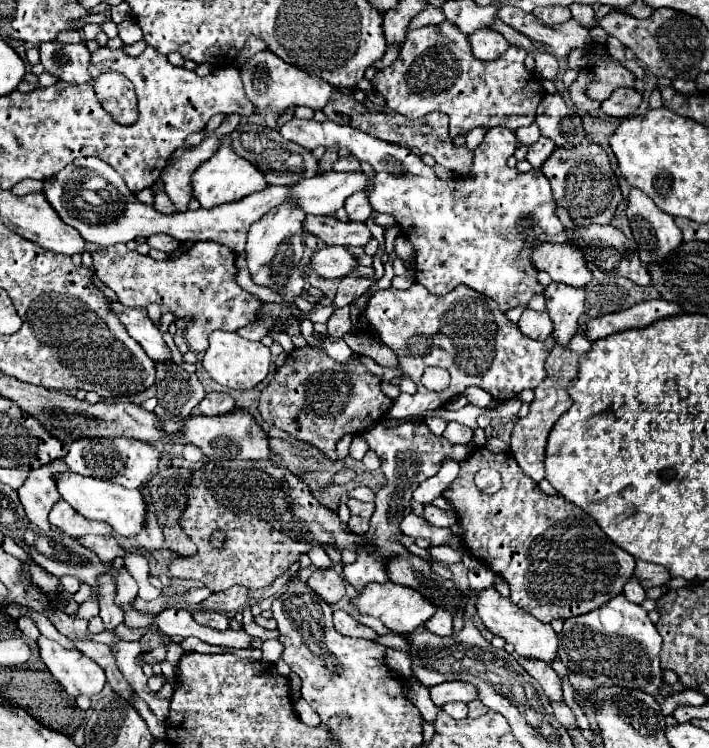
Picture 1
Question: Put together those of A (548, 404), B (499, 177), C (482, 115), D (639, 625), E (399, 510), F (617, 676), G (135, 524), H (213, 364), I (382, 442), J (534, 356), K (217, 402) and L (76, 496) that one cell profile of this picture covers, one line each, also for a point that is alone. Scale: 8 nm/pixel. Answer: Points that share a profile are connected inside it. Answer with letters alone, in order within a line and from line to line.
A
B
C
D F
E I
G L
H
J
K

